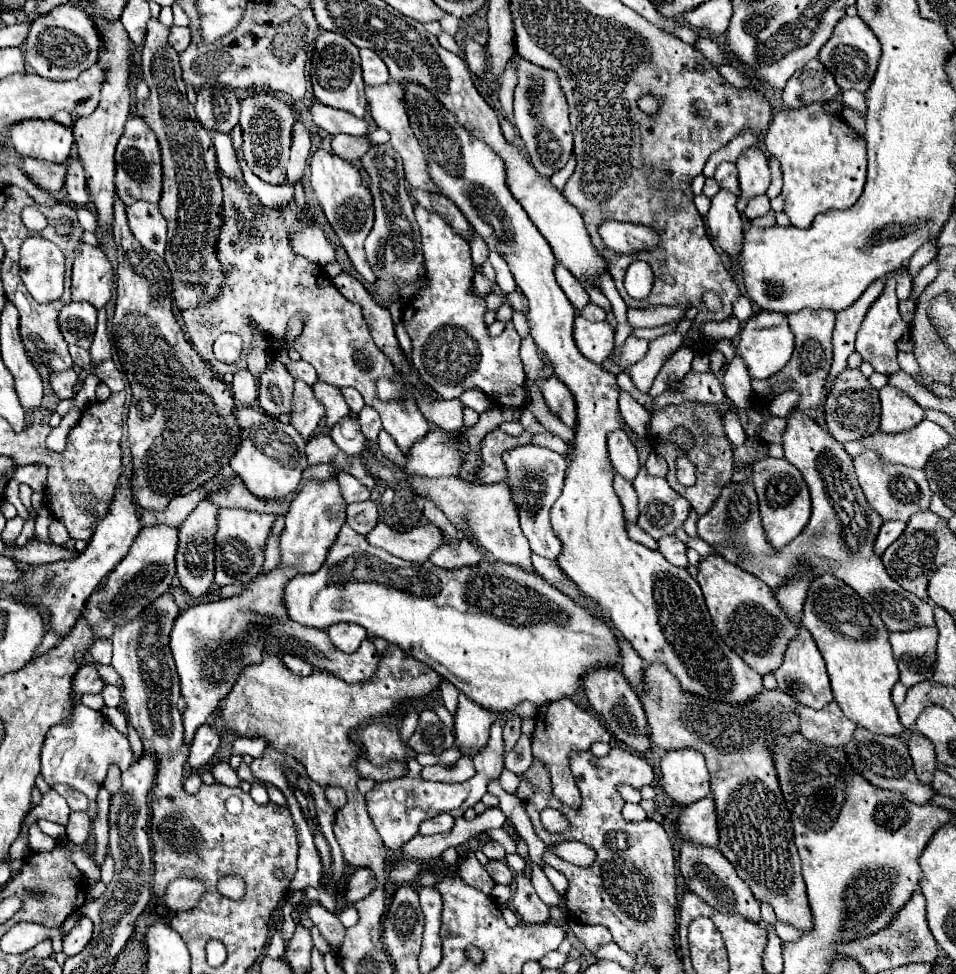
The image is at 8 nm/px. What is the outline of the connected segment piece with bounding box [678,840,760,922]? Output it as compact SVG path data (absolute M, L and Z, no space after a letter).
M684 840L682 848L680 848L678 864L680 864L680 872L686 880L688 890L698 894L704 902L714 906L718 912L722 912L722 914L740 912L750 922L760 920L758 900L752 896L752 890L748 888L748 884L744 884L744 880L740 880L736 870L732 868L732 864L728 864L728 860L724 860L724 856L720 856L718 848L700 848L698 844L688 844L688 840Z

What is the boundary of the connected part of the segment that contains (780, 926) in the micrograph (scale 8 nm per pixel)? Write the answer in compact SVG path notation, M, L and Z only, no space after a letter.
M776 922L776 932L780 936L782 942L788 942L788 940L798 940L804 932L800 932L798 928L792 928L792 924L784 924L784 922Z

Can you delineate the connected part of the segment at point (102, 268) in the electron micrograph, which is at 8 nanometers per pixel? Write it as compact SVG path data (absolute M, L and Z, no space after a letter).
M78 244L72 264L72 300L86 300L102 308L110 300L112 266L98 246Z

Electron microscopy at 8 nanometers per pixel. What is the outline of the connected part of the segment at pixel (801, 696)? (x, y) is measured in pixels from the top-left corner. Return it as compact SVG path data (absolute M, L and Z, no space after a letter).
M800 626L798 628L798 636L788 644L786 652L784 652L784 660L782 666L778 670L772 672L778 688L792 694L802 706L810 706L810 708L824 708L828 702L832 702L832 690L830 690L830 680L828 680L828 672L826 672L826 664L822 660L820 650L816 648L816 642L812 640L810 632Z

